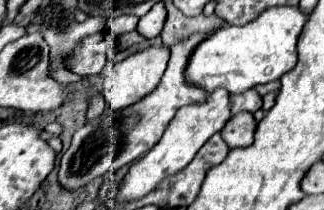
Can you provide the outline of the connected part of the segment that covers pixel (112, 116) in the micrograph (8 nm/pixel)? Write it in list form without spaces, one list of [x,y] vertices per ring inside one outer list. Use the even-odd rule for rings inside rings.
[[[193,34],[187,40],[171,46],[171,60],[169,60],[169,66],[167,66],[159,86],[149,96],[145,96],[141,102],[137,102],[129,108],[123,108],[119,112],[107,108],[107,112],[103,116],[99,116],[97,120],[87,120],[87,124],[73,134],[69,150],[63,152],[63,156],[61,156],[59,174],[57,174],[59,186],[63,190],[83,188],[97,176],[103,176],[103,174],[111,172],[113,168],[117,170],[117,168],[141,158],[145,152],[149,152],[161,140],[163,132],[167,130],[169,122],[173,120],[173,116],[177,114],[177,110],[181,106],[205,102],[207,94],[199,88],[185,84],[185,78],[183,78],[183,70],[189,60],[189,54],[203,38],[205,38],[205,34]]]

